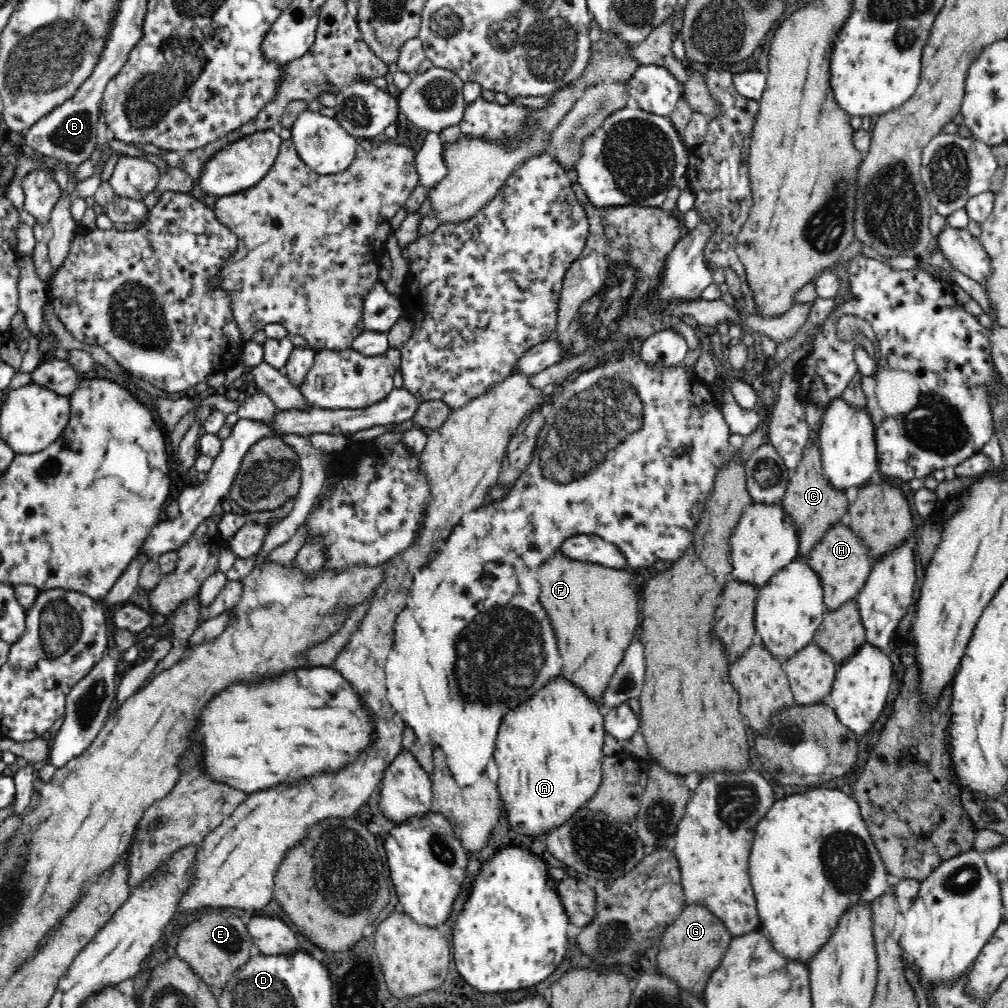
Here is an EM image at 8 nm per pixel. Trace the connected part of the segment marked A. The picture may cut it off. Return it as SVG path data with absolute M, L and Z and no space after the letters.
M562 674L550 678L528 700L504 713L493 755L499 770L498 792L516 832L540 837L546 829L569 819L577 808L587 806L587 800L596 792L601 781L601 762L605 756L601 748L606 740L603 713L600 703Z

